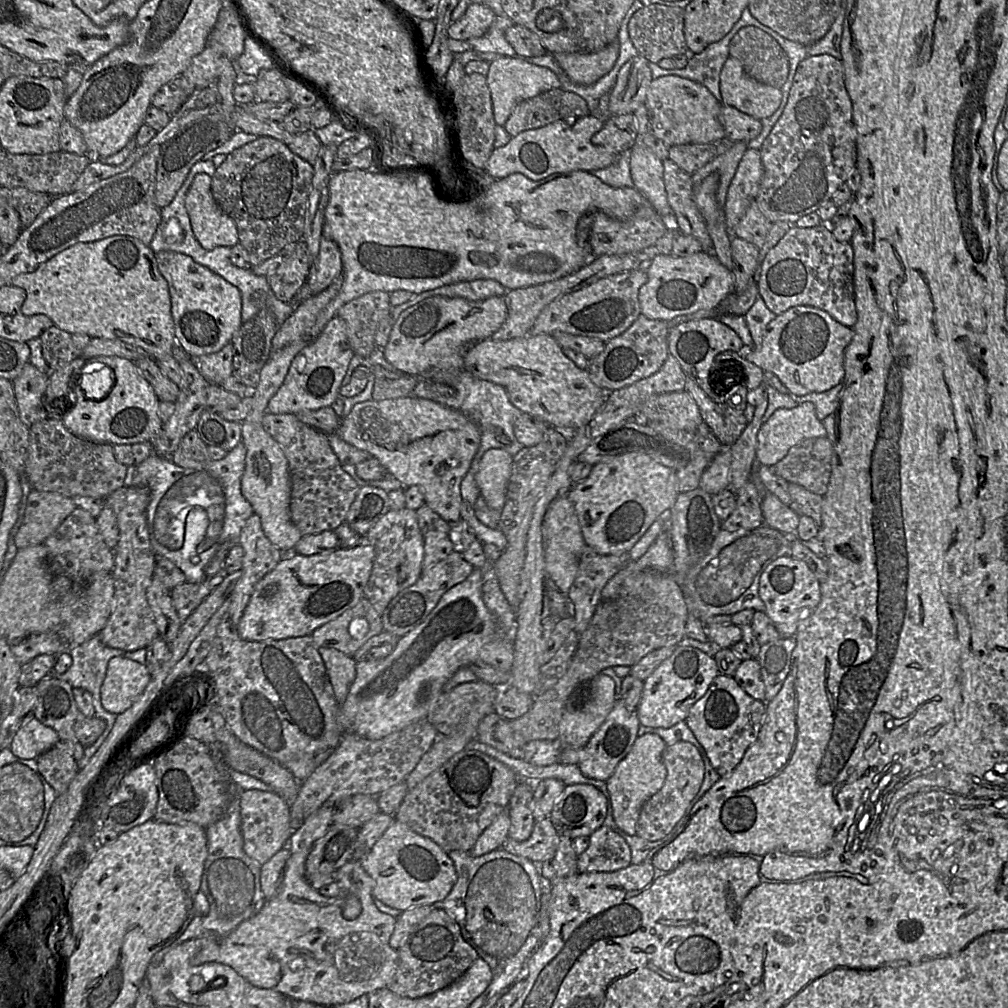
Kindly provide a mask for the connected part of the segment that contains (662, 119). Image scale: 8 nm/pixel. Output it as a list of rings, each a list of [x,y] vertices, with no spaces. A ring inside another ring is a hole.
[[[675,75],[652,80],[644,102],[649,114],[649,133],[667,146],[711,143],[724,138],[720,120],[722,103],[702,84]]]

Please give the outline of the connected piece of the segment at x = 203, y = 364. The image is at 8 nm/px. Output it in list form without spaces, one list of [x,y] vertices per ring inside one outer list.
[[[228,344],[217,353],[203,355],[195,359],[199,372],[207,382],[220,386],[233,376],[233,356],[234,348]]]

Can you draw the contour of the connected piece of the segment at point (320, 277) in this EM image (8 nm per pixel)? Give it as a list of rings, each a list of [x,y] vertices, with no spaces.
[[[322,237],[319,253],[314,259],[305,283],[313,292],[317,293],[327,288],[342,274],[343,263],[338,245],[332,240]]]

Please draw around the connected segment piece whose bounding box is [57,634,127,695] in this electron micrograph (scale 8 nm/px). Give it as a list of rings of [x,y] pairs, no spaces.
[[[97,634],[69,652],[72,665],[57,677],[73,688],[82,688],[92,695],[100,695],[109,661],[113,657],[124,657],[126,652],[106,646]]]

